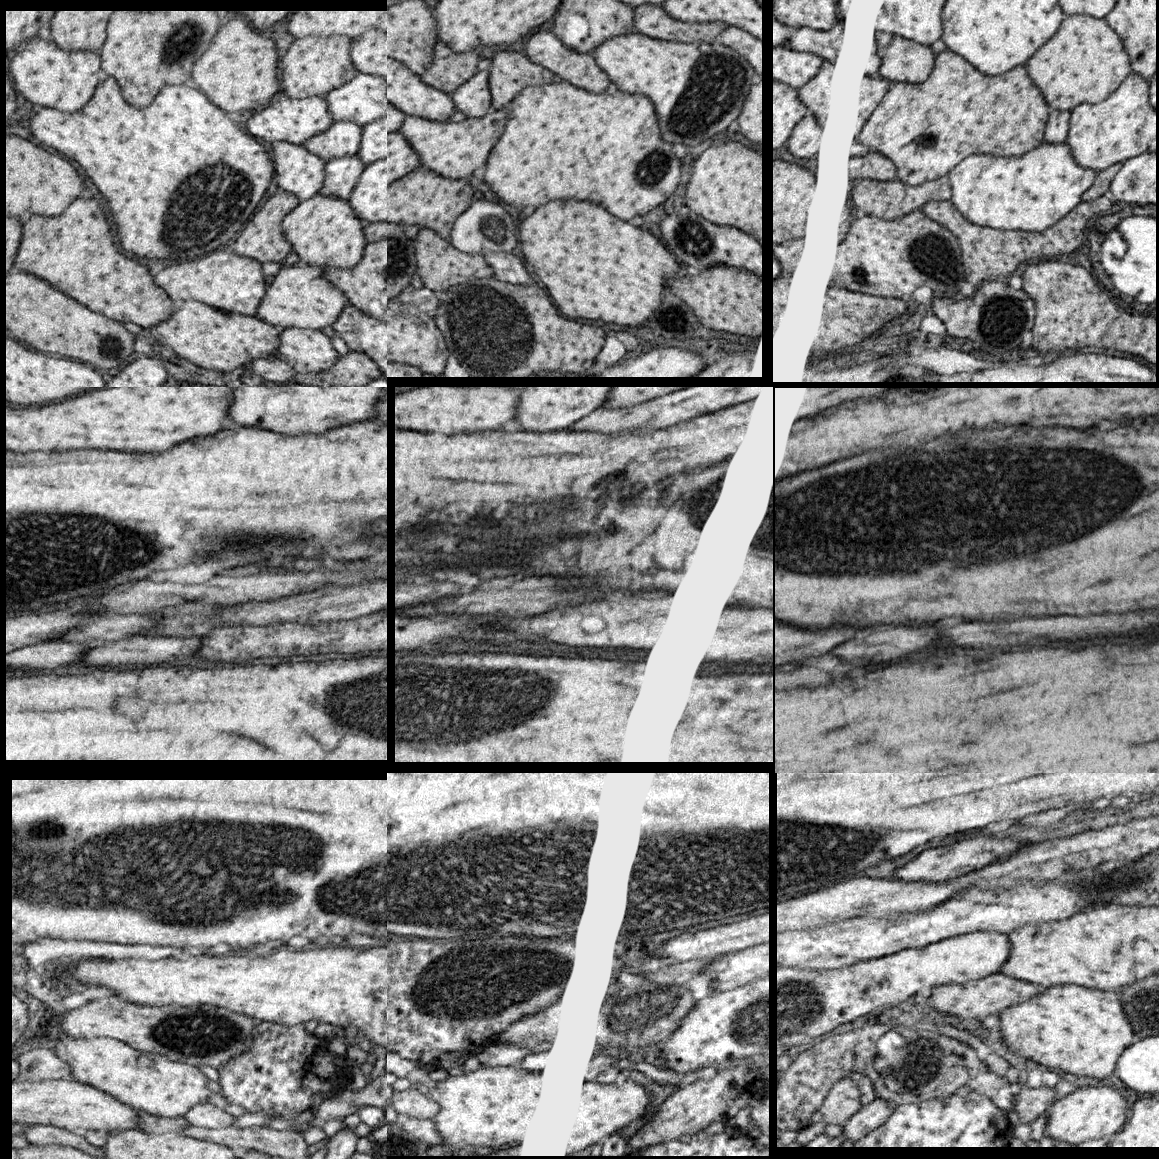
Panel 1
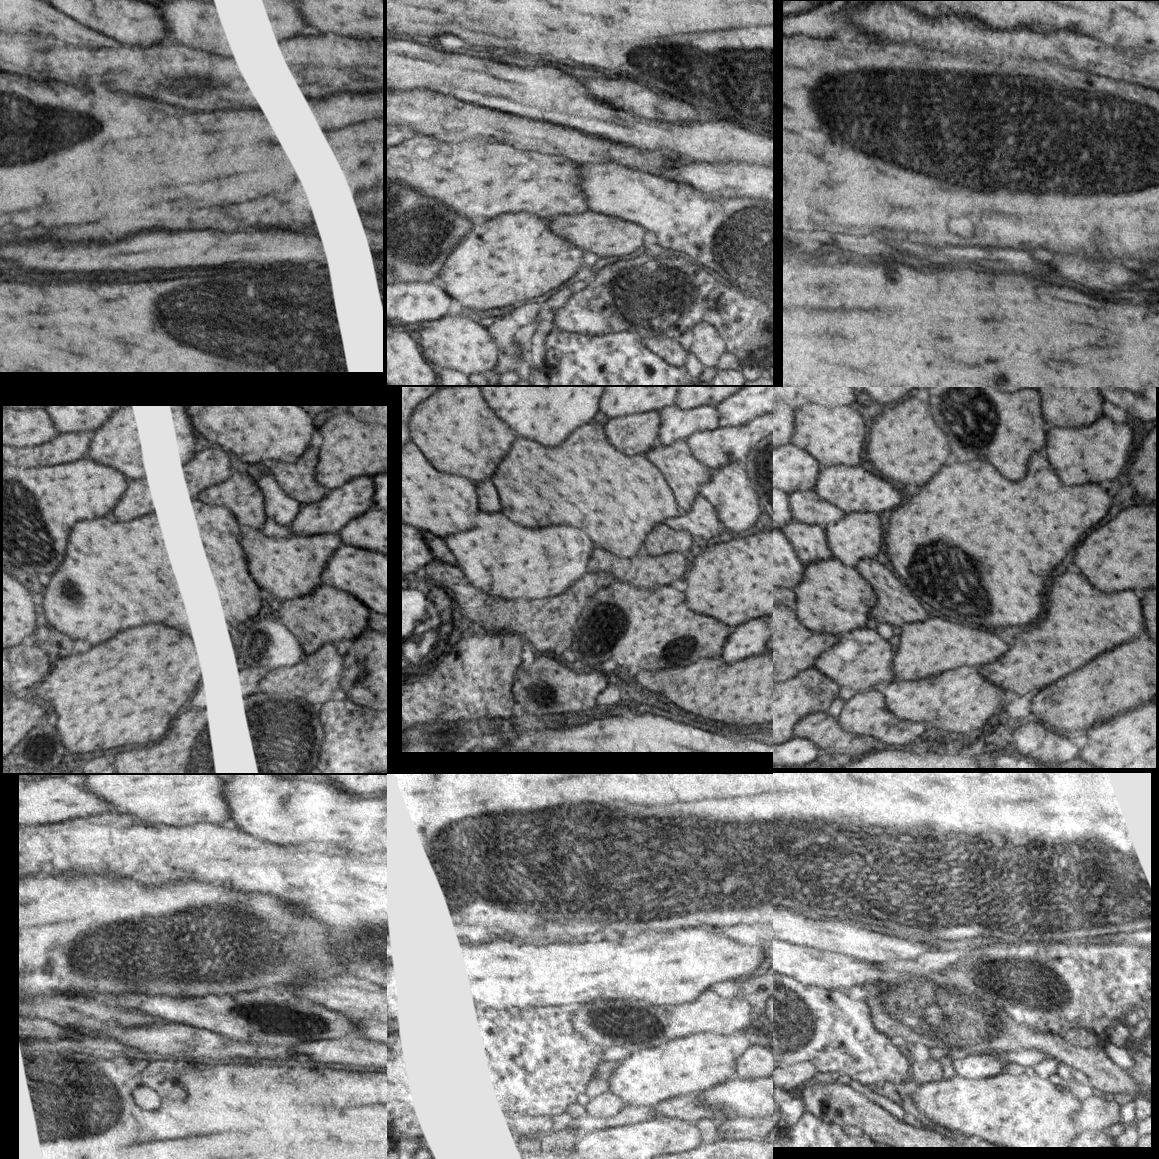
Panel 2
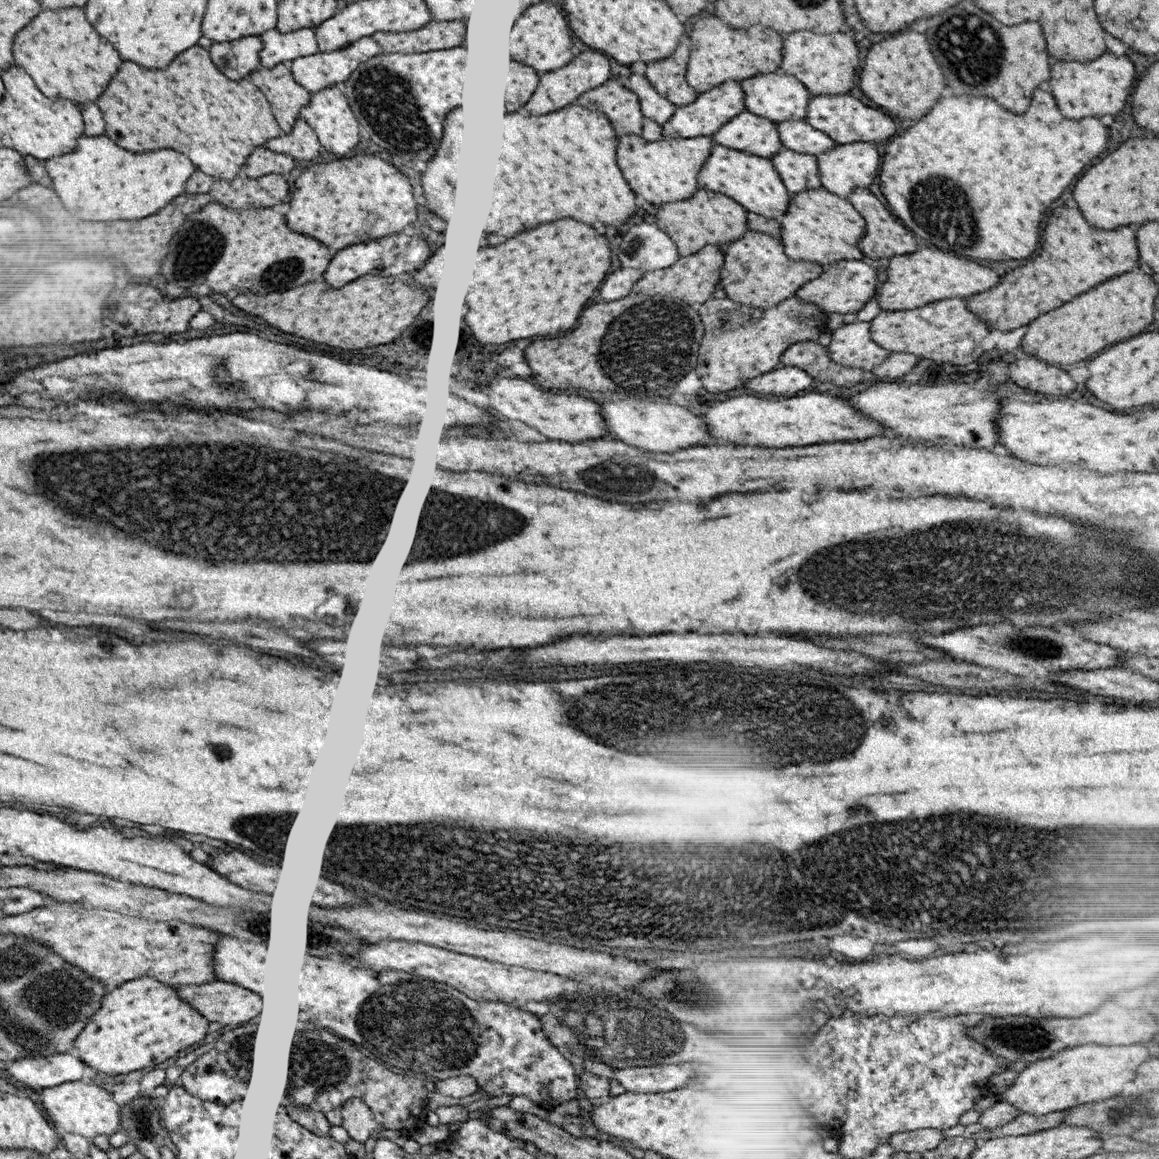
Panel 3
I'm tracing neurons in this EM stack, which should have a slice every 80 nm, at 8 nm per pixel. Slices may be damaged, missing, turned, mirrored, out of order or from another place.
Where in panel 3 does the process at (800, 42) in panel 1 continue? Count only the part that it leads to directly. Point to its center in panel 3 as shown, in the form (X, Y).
(278, 47)

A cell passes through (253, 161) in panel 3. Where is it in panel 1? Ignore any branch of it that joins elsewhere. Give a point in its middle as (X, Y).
(872, 166)

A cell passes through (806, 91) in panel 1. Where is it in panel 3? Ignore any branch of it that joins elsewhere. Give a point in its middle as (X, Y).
(287, 98)

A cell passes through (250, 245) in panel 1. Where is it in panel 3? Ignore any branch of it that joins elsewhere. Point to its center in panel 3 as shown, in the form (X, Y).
(884, 237)

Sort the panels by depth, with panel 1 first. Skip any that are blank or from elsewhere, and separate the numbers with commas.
1, 2, 3

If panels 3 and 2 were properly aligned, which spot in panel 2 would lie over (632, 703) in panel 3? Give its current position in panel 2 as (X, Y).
(204, 304)

